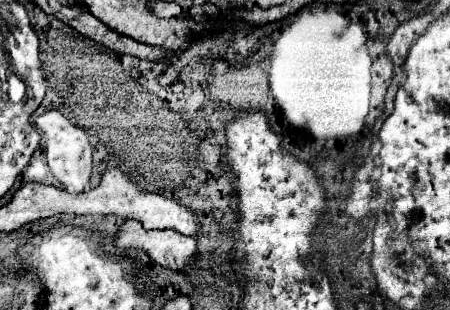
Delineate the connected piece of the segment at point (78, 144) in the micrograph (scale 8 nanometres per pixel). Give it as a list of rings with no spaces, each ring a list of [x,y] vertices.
[[[46,111],[34,119],[36,127],[46,135],[46,157],[52,175],[66,187],[68,193],[82,193],[88,187],[92,175],[92,147],[88,143],[88,135],[72,125],[62,113]]]

